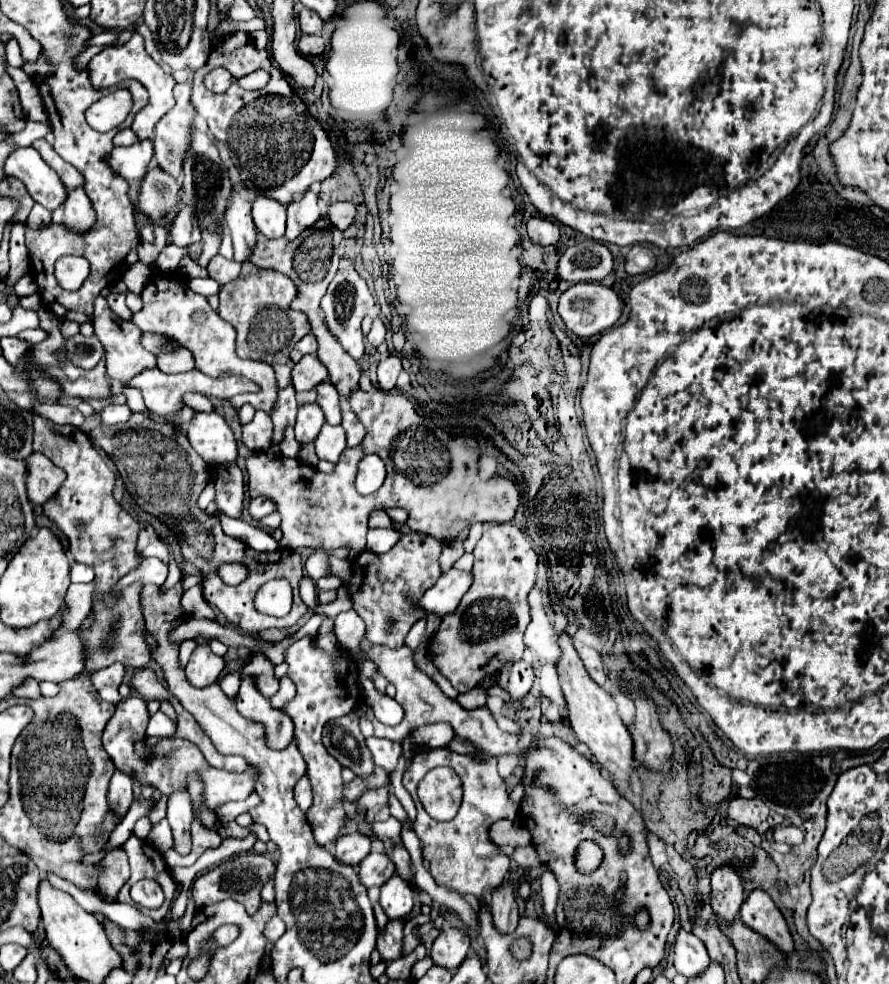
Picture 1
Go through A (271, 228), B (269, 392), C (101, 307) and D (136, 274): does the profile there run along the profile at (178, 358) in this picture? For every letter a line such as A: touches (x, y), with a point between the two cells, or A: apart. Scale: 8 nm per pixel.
A: apart
B: touches (189, 352)
C: touches (155, 355)
D: apart

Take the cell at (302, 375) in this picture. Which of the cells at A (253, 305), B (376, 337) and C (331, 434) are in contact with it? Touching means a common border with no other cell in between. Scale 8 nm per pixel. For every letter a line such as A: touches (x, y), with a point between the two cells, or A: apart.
A: touches (291, 375)
B: apart
C: apart

